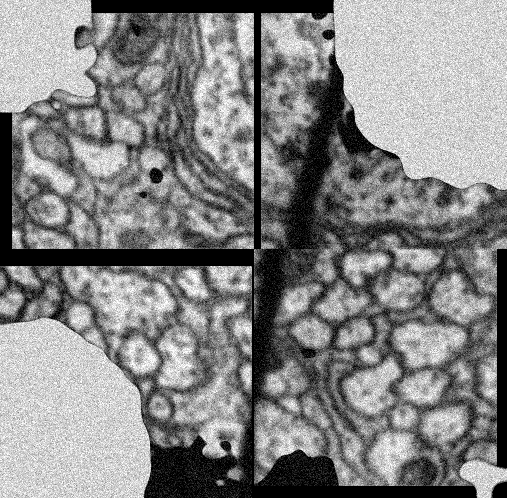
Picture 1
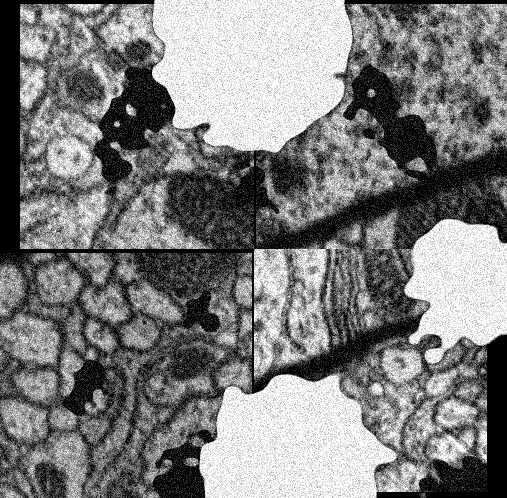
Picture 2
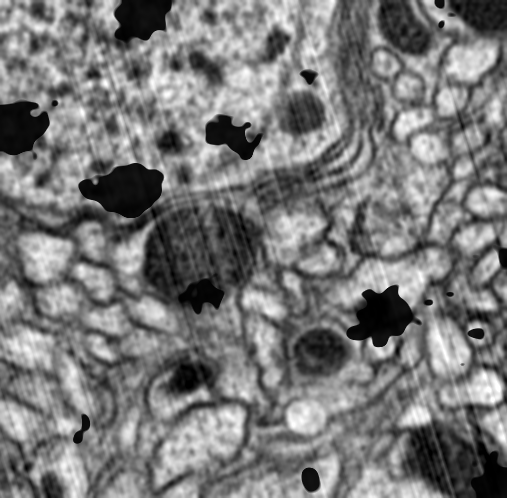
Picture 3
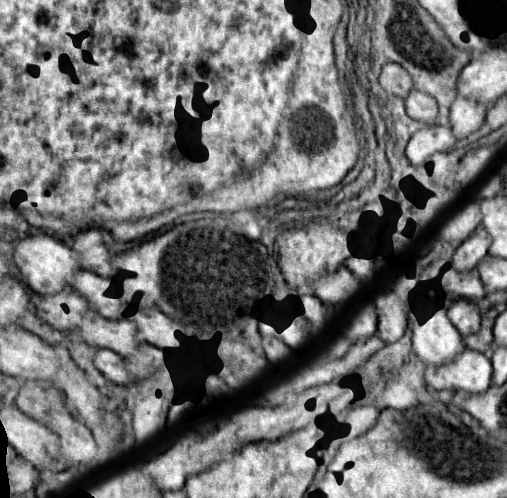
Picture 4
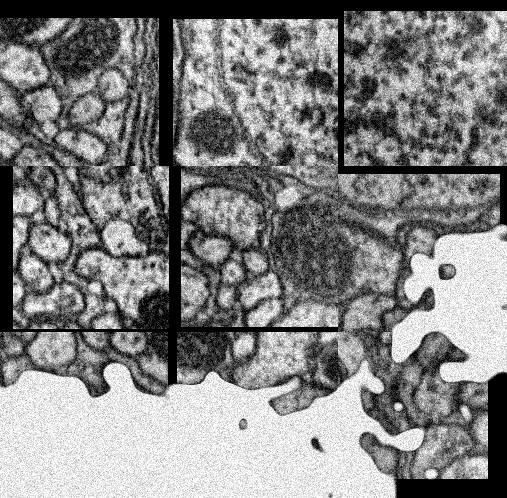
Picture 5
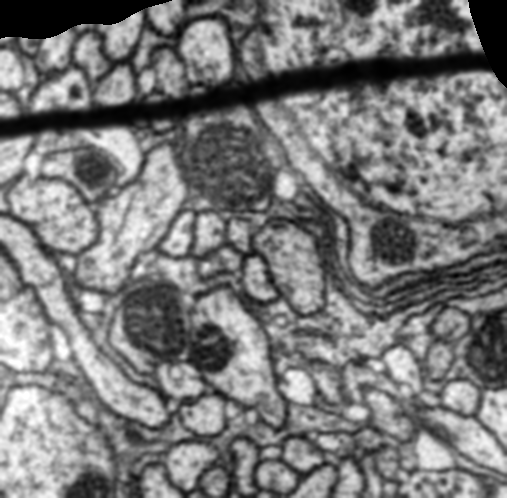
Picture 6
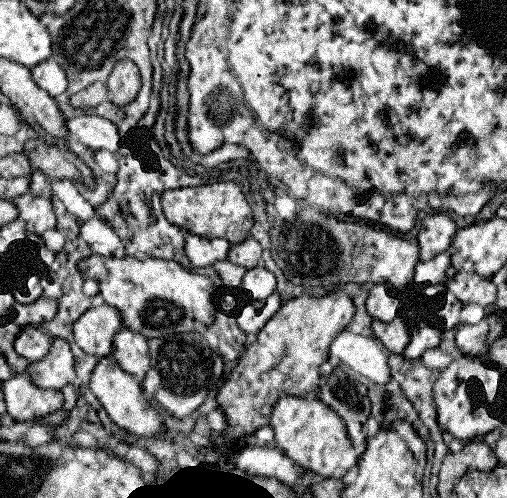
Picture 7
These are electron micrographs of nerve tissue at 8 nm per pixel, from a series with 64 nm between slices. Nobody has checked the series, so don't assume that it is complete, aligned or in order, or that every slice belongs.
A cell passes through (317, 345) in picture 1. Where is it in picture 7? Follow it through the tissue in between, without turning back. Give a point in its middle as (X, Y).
(394, 335)

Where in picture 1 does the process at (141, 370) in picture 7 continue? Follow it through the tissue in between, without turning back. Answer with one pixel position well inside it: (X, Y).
(139, 357)

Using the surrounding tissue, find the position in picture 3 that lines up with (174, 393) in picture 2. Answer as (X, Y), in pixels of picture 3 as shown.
(181, 404)

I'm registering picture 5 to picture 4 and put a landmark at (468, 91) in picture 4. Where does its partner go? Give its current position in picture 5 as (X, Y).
(44, 88)

